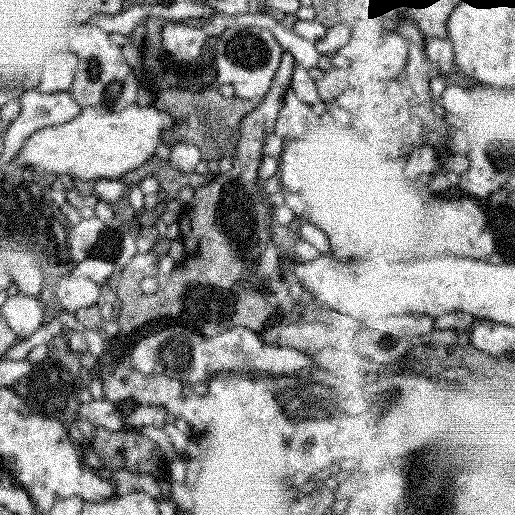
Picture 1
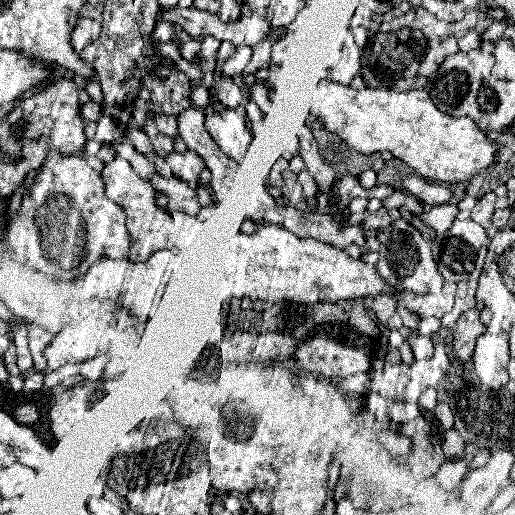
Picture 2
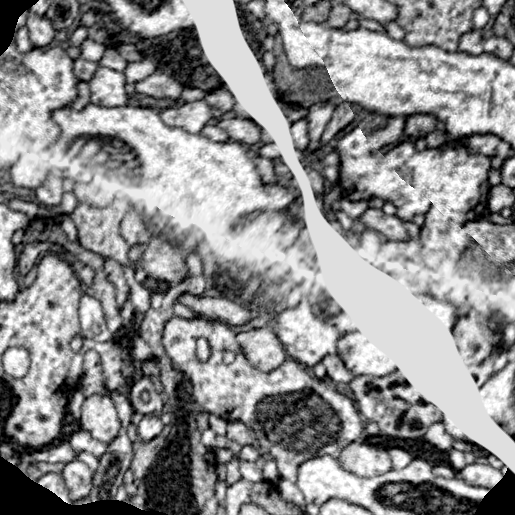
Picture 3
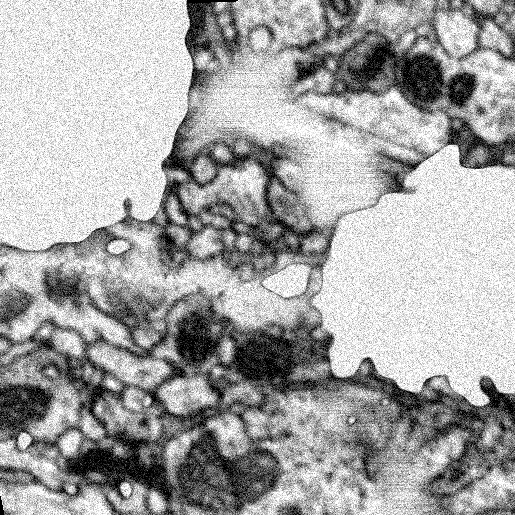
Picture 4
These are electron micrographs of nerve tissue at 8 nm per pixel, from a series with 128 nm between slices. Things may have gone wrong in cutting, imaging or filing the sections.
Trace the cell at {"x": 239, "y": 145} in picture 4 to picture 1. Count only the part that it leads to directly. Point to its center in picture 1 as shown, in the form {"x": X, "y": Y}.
{"x": 303, "y": 87}

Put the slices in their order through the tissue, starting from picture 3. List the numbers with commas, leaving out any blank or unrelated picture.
3, 4, 2, 1

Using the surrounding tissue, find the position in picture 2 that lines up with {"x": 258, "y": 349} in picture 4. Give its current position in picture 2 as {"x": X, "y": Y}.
{"x": 215, "y": 356}

